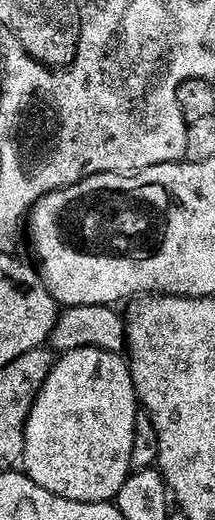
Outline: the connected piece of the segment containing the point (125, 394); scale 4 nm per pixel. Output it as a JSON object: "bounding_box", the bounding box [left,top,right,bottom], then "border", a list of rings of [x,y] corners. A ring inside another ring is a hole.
{"bounding_box":[24,346,139,502],"border":[[[94,346],[68,351],[58,358],[61,359],[54,364],[45,383],[42,386],[40,383],[26,421],[24,473],[32,482],[39,484],[39,488],[47,488],[47,492],[67,500],[113,502],[134,469],[133,449],[137,446],[139,399],[133,386],[130,363],[121,354],[112,354]]]}

